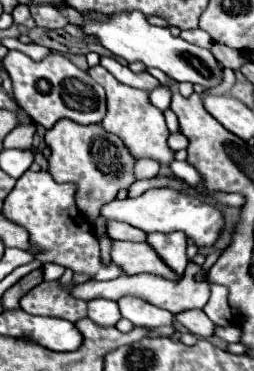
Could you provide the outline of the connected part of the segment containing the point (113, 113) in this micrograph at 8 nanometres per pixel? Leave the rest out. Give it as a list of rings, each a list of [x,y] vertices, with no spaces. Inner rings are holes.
[[[102,65],[98,67],[92,67],[88,69],[90,77],[94,81],[98,81],[104,89],[106,89],[106,99],[108,99],[108,113],[102,121],[102,127],[114,135],[118,135],[126,147],[130,149],[130,153],[140,159],[140,157],[150,157],[150,159],[156,159],[158,163],[172,163],[174,161],[174,151],[168,149],[166,145],[166,139],[168,139],[168,127],[164,125],[164,117],[162,117],[162,111],[156,109],[152,103],[150,103],[150,97],[148,97],[148,91],[142,91],[142,89],[134,89],[134,87],[128,87],[120,81],[116,81],[116,77],[112,77],[112,73],[108,73]]]

